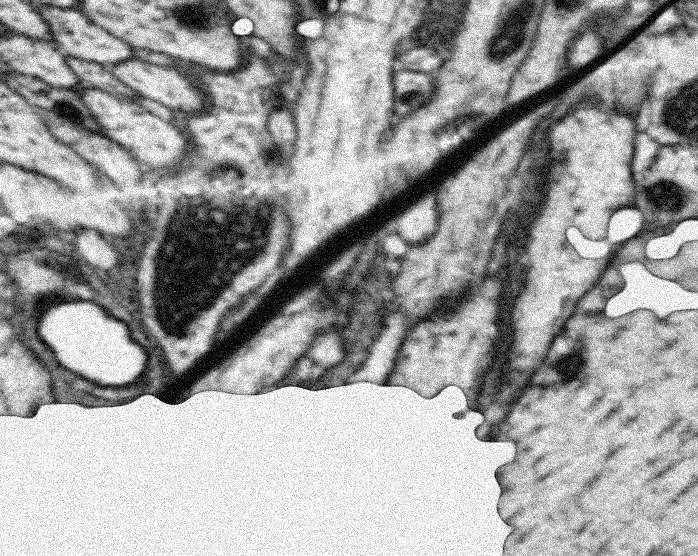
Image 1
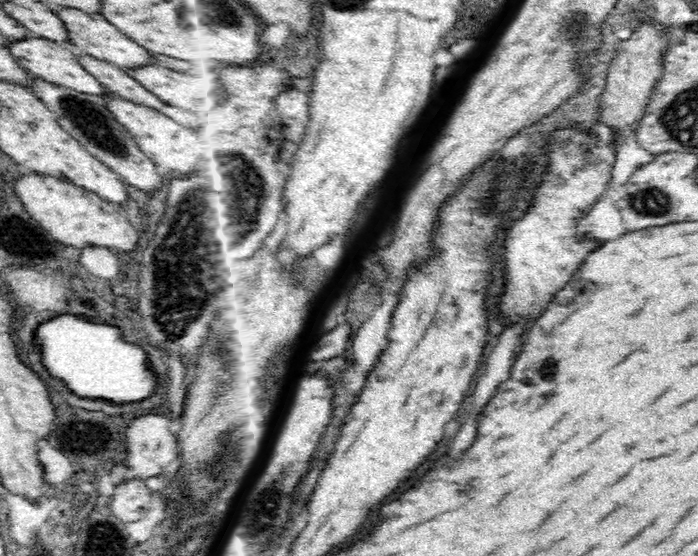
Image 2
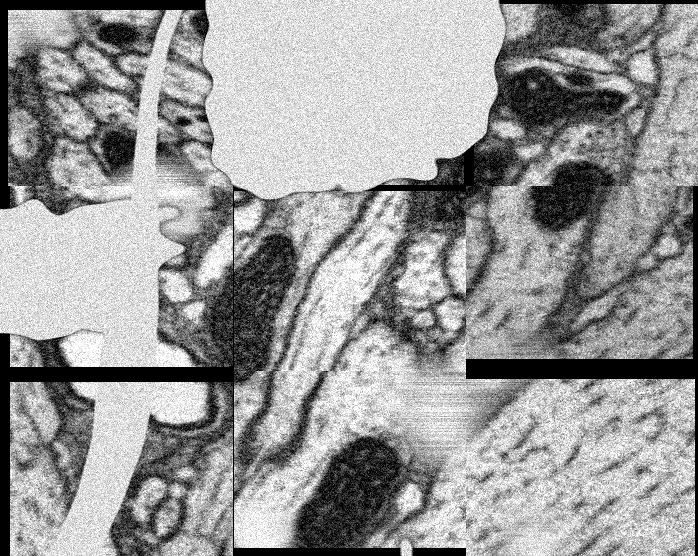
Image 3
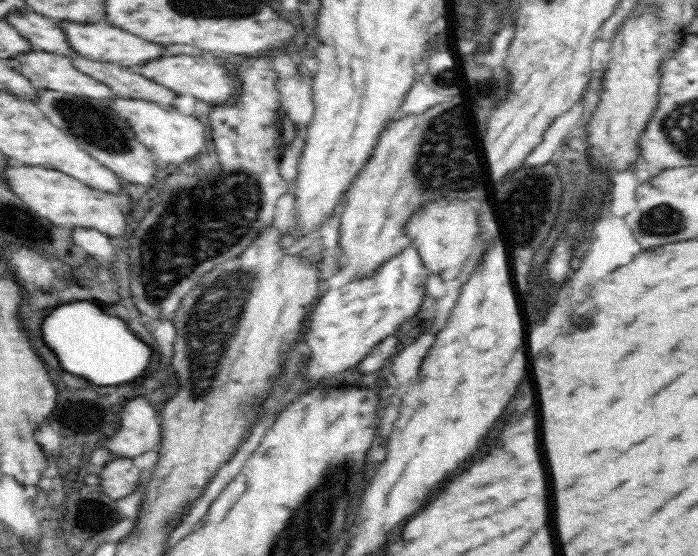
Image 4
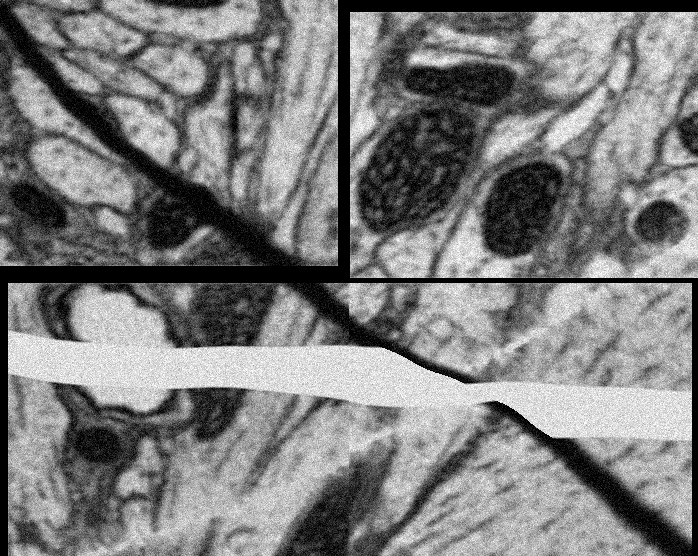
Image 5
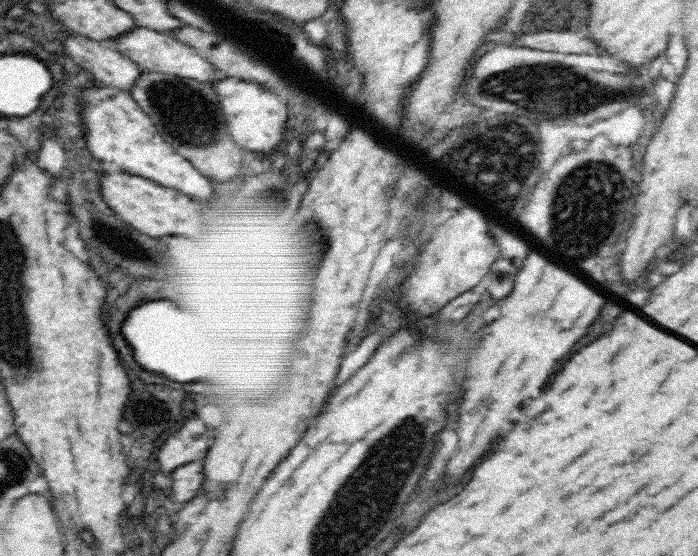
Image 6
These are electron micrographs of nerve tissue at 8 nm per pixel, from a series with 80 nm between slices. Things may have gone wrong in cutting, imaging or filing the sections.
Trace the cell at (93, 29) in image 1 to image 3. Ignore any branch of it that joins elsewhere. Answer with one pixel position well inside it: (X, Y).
(187, 85)

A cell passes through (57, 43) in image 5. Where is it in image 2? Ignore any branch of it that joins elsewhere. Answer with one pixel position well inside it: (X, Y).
(42, 21)

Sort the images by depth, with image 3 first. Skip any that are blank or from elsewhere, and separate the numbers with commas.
3, 6, 5, 4, 2, 1

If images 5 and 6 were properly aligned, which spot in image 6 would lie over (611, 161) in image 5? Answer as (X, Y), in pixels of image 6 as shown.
(664, 165)

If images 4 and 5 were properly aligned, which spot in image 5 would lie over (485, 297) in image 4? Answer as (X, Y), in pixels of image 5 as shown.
(439, 293)

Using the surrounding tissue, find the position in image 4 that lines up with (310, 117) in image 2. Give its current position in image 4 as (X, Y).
(308, 104)

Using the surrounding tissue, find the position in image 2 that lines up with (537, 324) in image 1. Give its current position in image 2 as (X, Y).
(512, 319)

